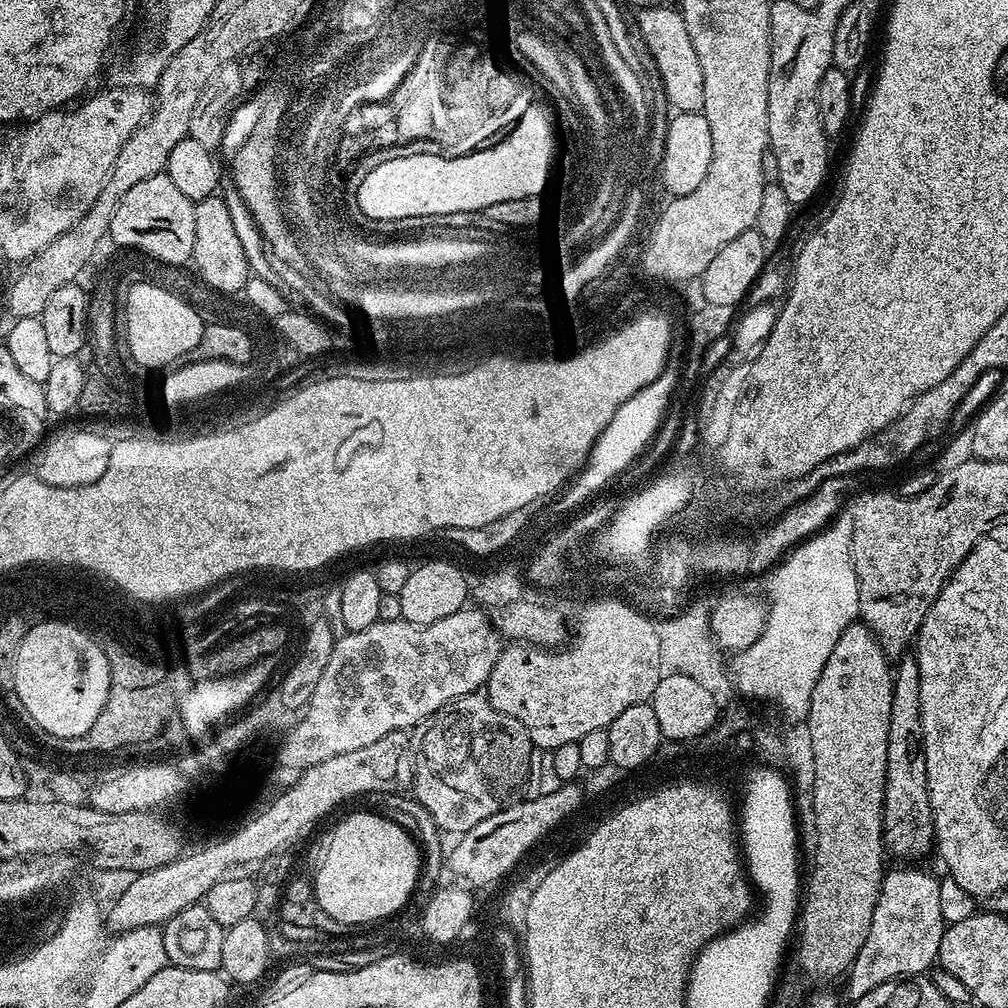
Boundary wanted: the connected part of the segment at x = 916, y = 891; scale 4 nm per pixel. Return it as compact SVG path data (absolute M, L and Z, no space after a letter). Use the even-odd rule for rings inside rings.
M920 866L900 867L904 868L889 867L884 873L880 897L870 922L870 934L866 934L862 950L858 950L846 973L849 1001L862 998L862 994L870 994L870 990L879 984L919 977L937 963L946 927L939 898L940 880L923 872Z

